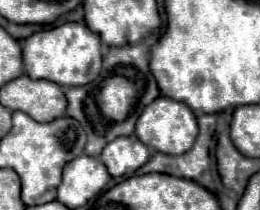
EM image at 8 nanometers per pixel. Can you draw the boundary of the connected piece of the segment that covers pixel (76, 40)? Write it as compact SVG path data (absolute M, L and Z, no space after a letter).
M67 22L49 30L35 32L33 36L21 40L21 48L25 72L33 80L45 78L61 86L83 86L93 82L101 70L101 40L79 22Z

